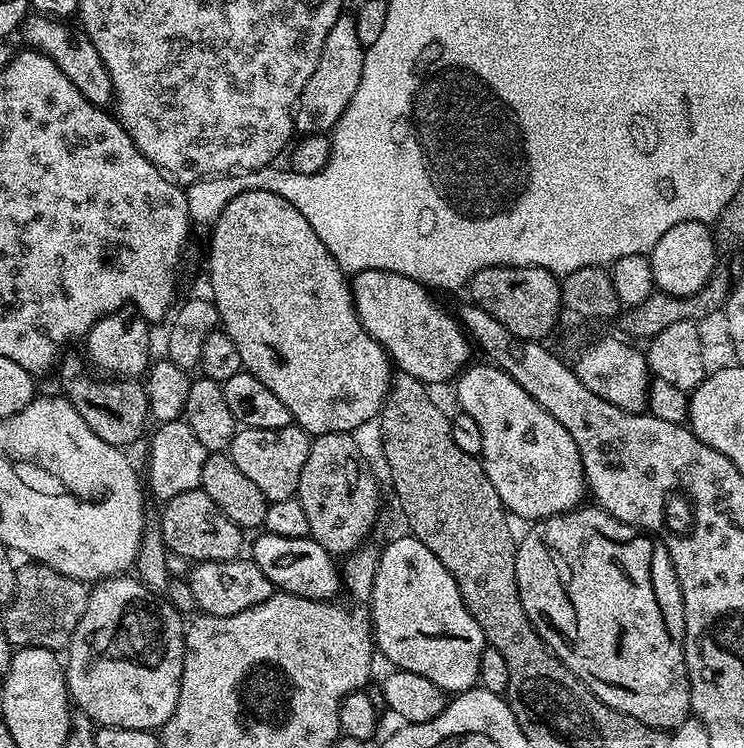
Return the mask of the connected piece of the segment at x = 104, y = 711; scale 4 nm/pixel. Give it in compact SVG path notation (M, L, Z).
M121 574L101 580L89 591L86 614L78 622L78 630L66 649L64 676L68 679L68 695L79 711L92 719L93 725L105 728L159 730L174 714L184 669L184 629L182 616L175 606L150 591L135 575Z

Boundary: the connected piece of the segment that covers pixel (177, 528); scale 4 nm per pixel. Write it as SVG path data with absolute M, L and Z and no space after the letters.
M200 487L186 490L186 494L174 494L174 498L163 501L161 508L164 509L158 513L158 519L169 552L190 562L226 562L241 555L240 547L244 544L245 533L234 522L230 522L230 518L226 518L218 506L214 506L210 494L206 494Z

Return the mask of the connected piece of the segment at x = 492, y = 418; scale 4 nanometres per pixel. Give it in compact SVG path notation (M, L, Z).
M491 362L483 363L465 367L456 377L454 387L456 400L460 403L459 411L470 414L470 418L474 418L474 422L478 422L478 427L482 429L480 456L486 478L490 478L490 486L498 490L498 498L513 517L521 516L527 522L572 511L583 501L580 499L586 496L586 485L582 458L578 454L578 446L574 446L574 438L570 438L570 430L566 430L558 418L538 406L538 402L534 402L534 398L530 398L530 394L526 394L526 390L522 390L514 378L510 378L510 374Z

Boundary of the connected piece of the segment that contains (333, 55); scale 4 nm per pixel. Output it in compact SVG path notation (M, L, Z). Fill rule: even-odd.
M341 14L338 22L330 26L326 42L322 42L322 54L318 54L318 66L310 74L310 82L302 86L302 94L296 103L294 128L300 134L328 134L335 128L338 118L350 106L358 82L362 82L362 66L366 46L358 42L358 26L351 15Z

